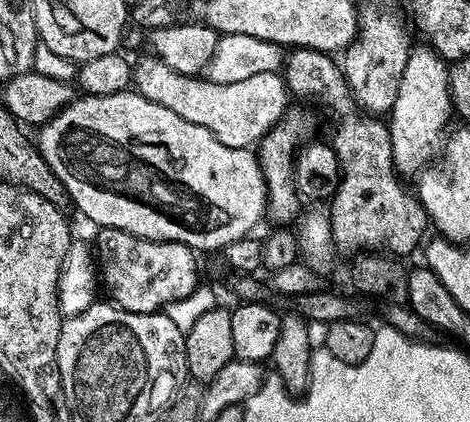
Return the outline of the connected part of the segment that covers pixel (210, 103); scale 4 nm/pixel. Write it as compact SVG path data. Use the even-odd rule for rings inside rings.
M150 56L140 58L138 65L136 61L133 66L133 88L137 92L143 93L152 103L160 103L160 107L168 107L168 111L176 111L176 115L180 115L180 119L188 119L188 123L196 123L200 127L212 131L212 135L216 135L216 139L220 139L220 143L224 143L224 147L250 149L257 146L261 142L262 136L288 112L288 104L286 105L288 90L285 81L282 79L255 79L221 85L215 81L203 79L201 76L185 77L180 75L172 67L164 64L161 57Z

